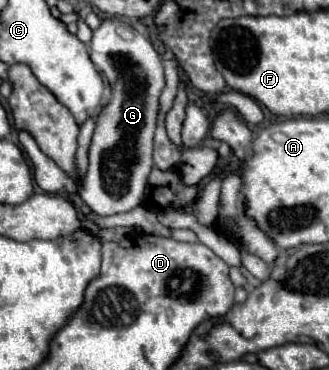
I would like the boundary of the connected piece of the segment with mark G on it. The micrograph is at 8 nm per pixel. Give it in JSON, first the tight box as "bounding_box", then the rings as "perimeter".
{"bounding_box":[79,19,165,215],"perimeter":[[[103,19],[93,31],[89,55],[95,67],[109,79],[113,97],[97,115],[89,149],[89,171],[85,179],[81,179],[79,195],[97,215],[127,213],[141,205],[147,175],[153,167],[153,131],[159,95],[165,87],[163,63],[149,39],[117,19]]]}

